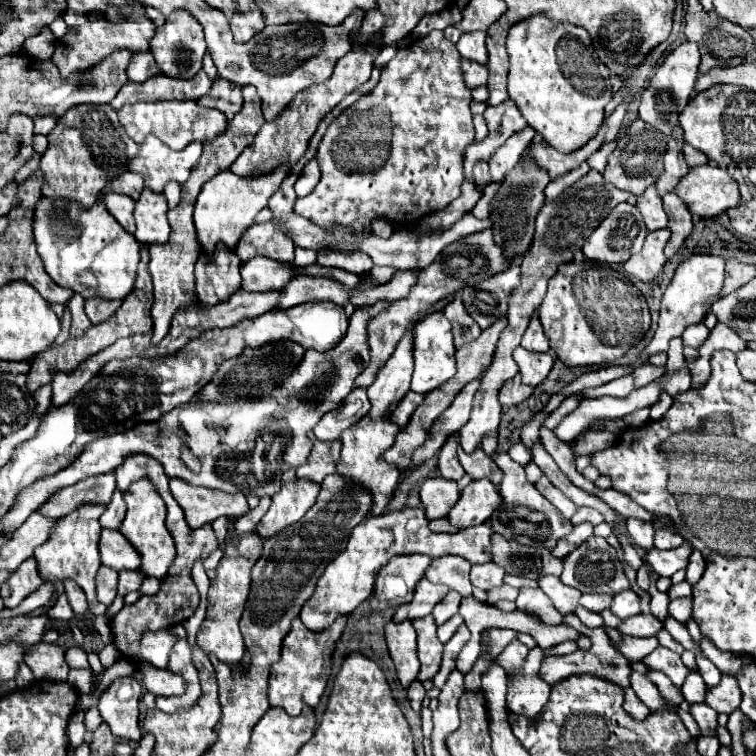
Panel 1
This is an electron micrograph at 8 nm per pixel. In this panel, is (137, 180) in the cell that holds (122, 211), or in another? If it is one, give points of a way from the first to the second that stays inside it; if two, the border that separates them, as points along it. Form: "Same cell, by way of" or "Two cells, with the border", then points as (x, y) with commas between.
Two cells, with the border (103, 195), (110, 192), (115, 192), (118, 194), (123, 194), (132, 197), (134, 200), (136, 200)

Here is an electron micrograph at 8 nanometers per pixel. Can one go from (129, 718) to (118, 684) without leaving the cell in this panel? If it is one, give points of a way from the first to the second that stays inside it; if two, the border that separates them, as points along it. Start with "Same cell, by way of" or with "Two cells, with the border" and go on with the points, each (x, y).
Same cell, by way of (114, 704), (113, 691)

